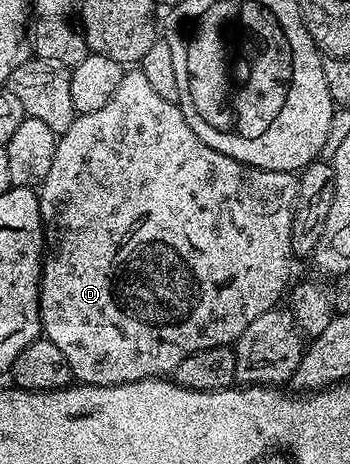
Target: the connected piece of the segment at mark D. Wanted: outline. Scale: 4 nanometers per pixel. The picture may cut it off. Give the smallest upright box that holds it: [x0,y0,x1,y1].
[37,70,297,387]

